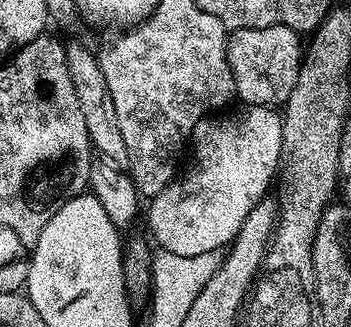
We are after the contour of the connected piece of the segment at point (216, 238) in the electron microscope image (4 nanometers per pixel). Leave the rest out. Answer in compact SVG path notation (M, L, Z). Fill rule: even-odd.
M248 105L239 107L236 113L231 112L208 115L197 123L197 127L191 132L189 156L181 172L156 197L150 198L151 210L147 213L147 221L155 236L154 244L159 244L158 248L164 253L192 257L230 246L237 231L241 231L241 223L245 223L245 215L249 215L249 211L253 211L253 207L257 207L257 203L268 196L270 189L267 188L270 187L275 172L278 169L280 172L279 156L283 138L280 110L270 105Z

